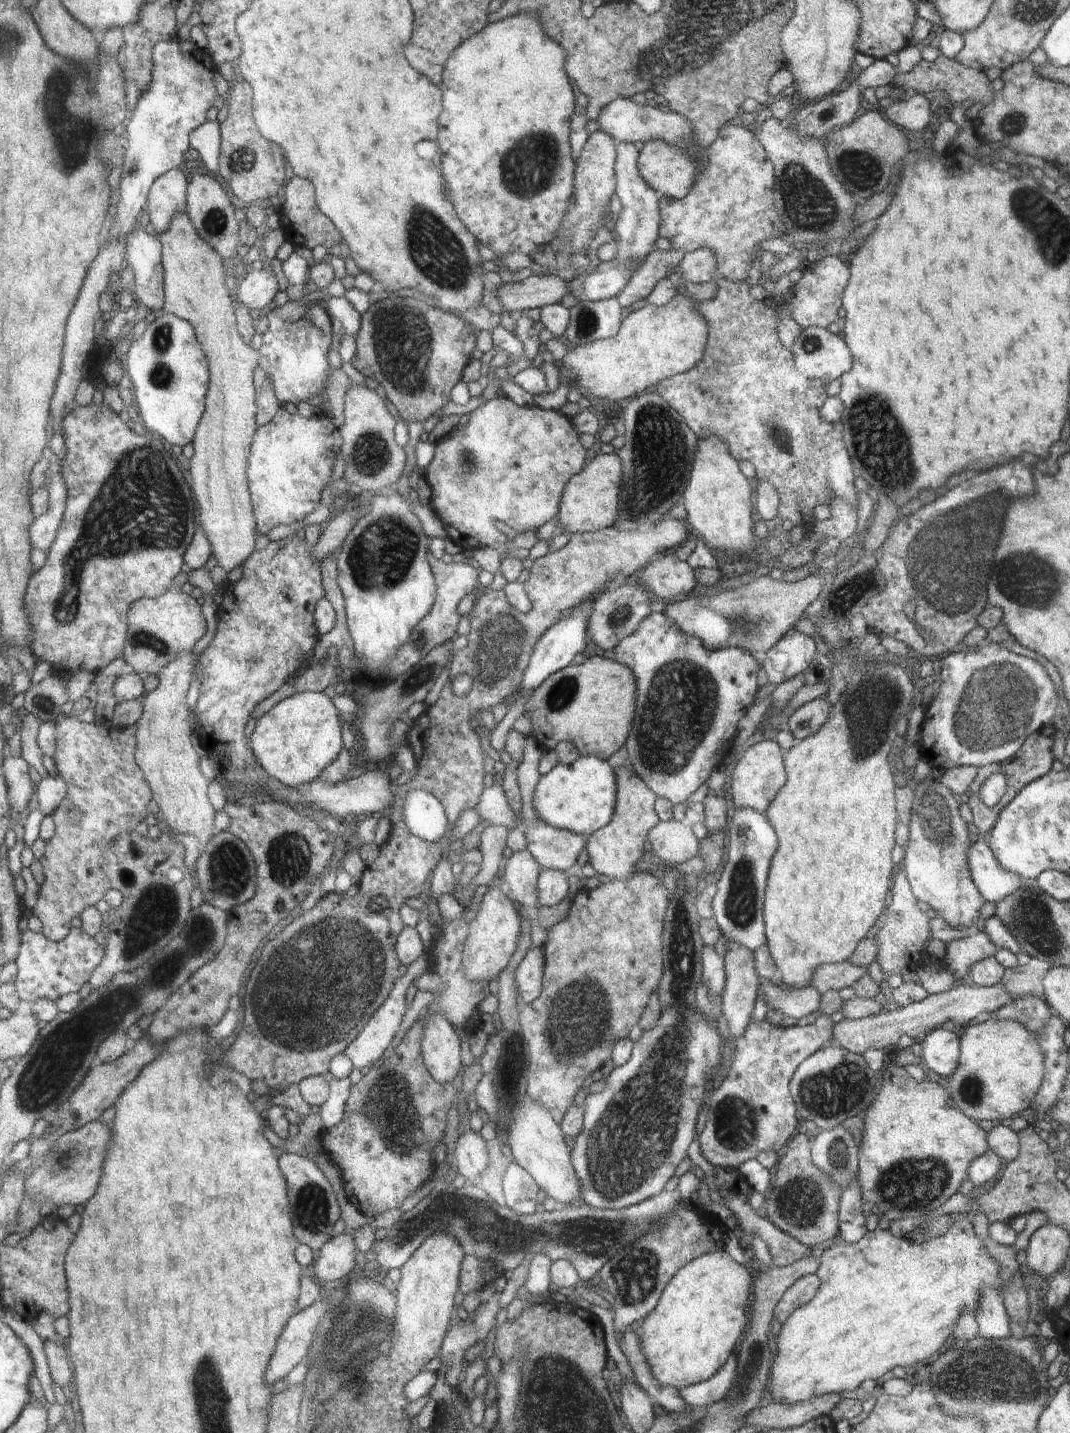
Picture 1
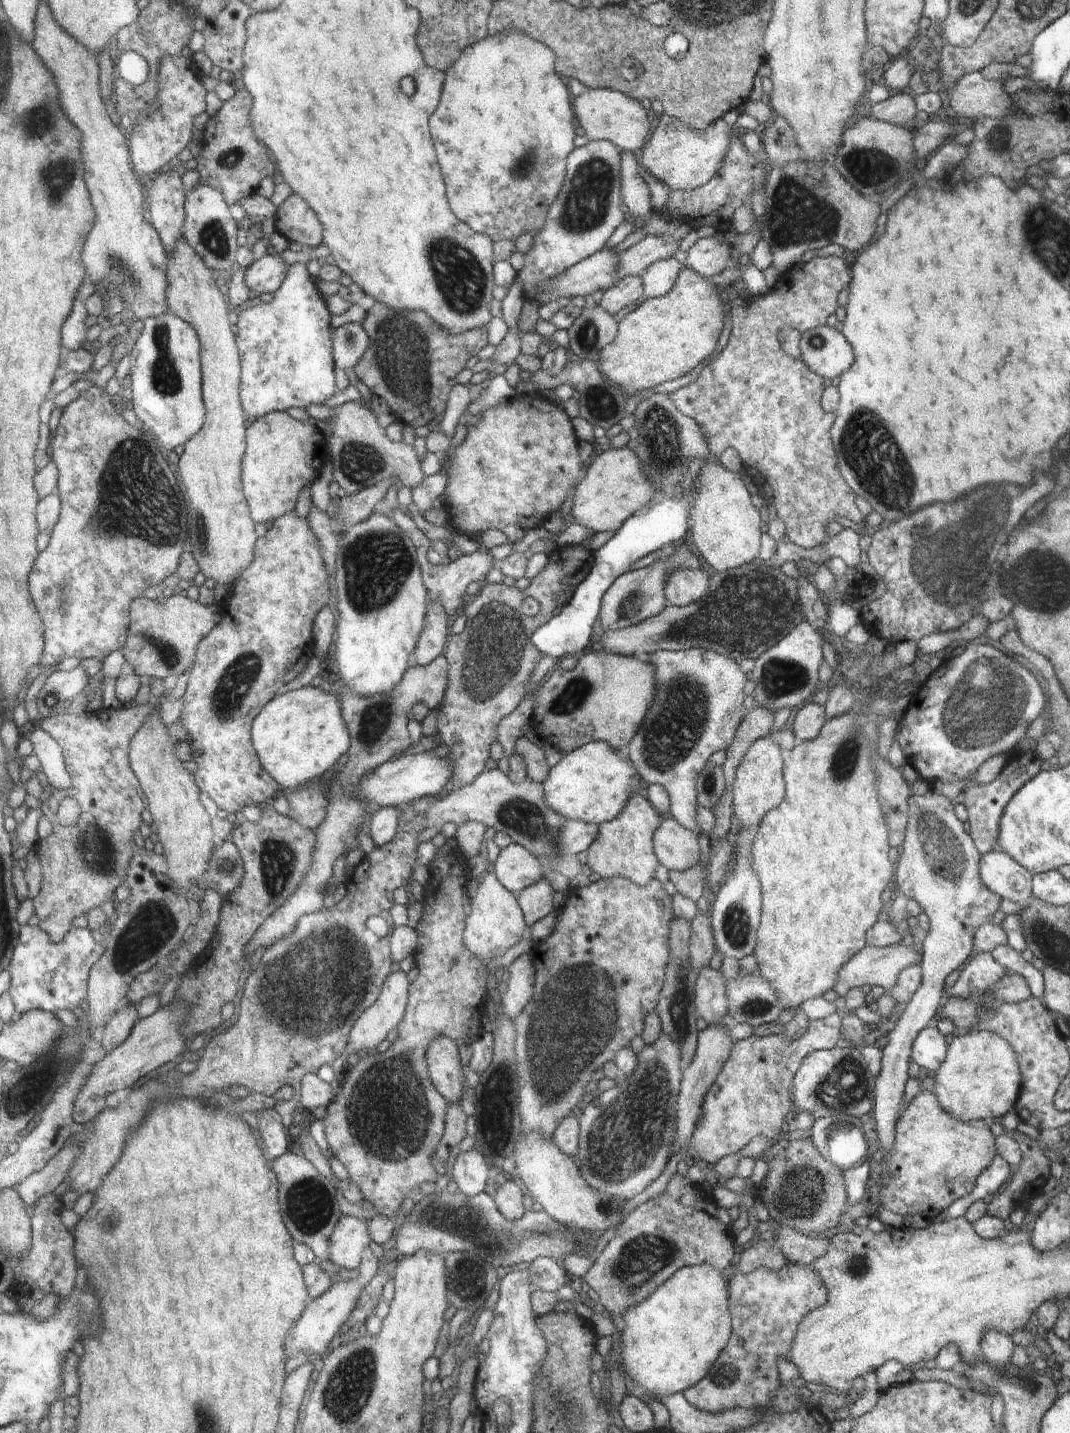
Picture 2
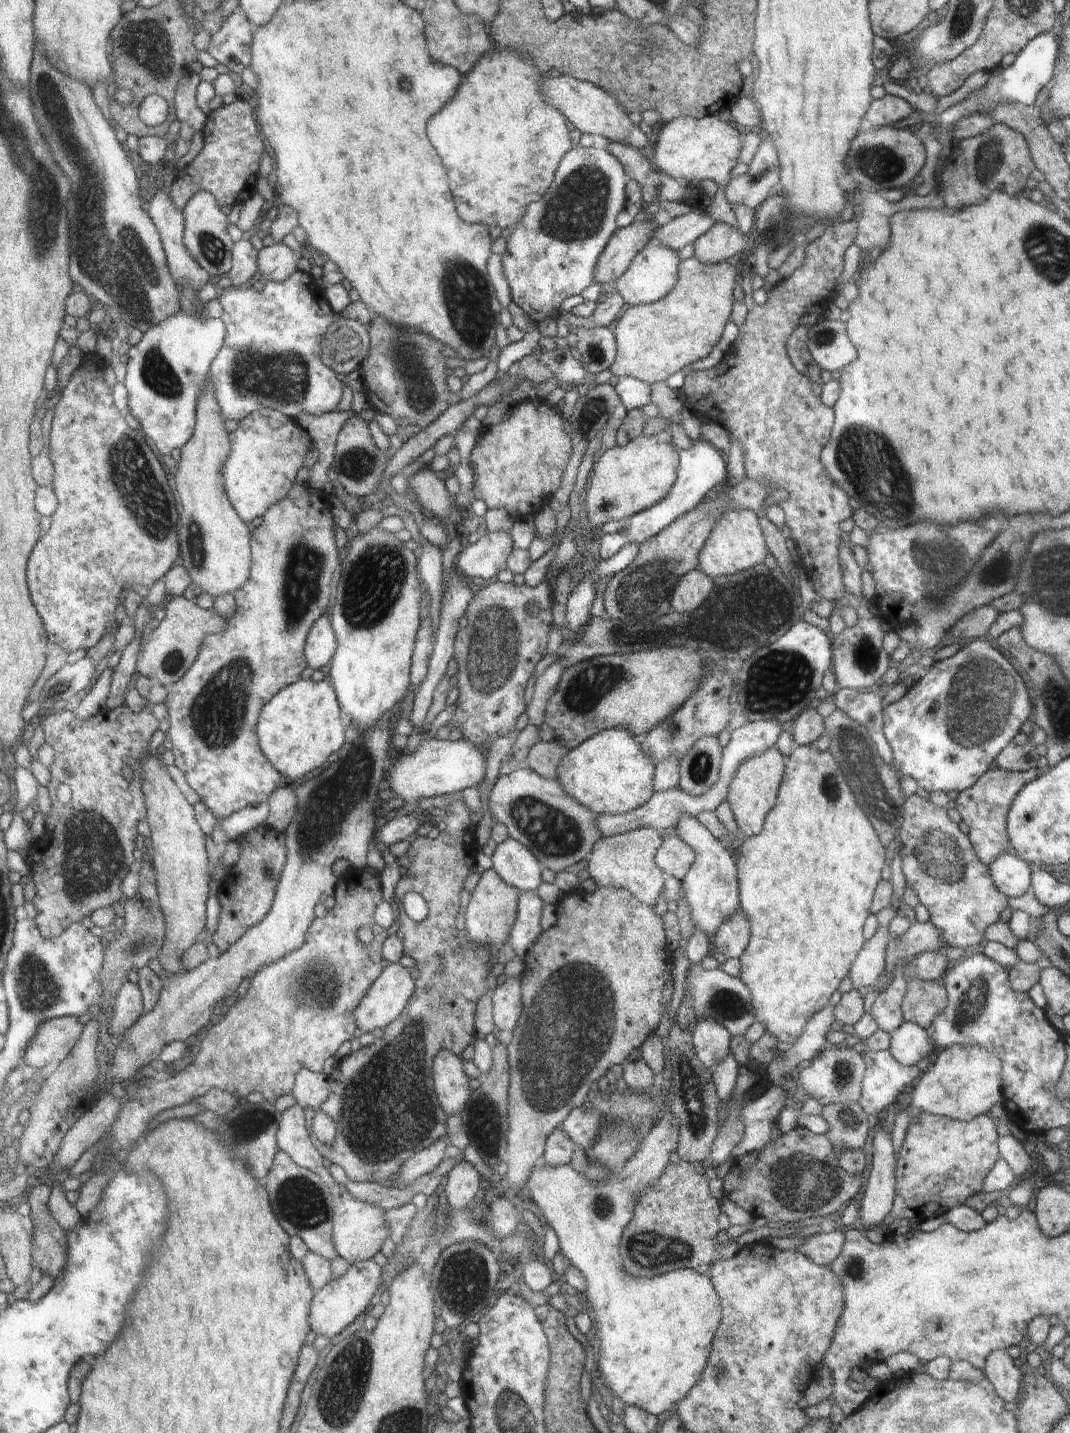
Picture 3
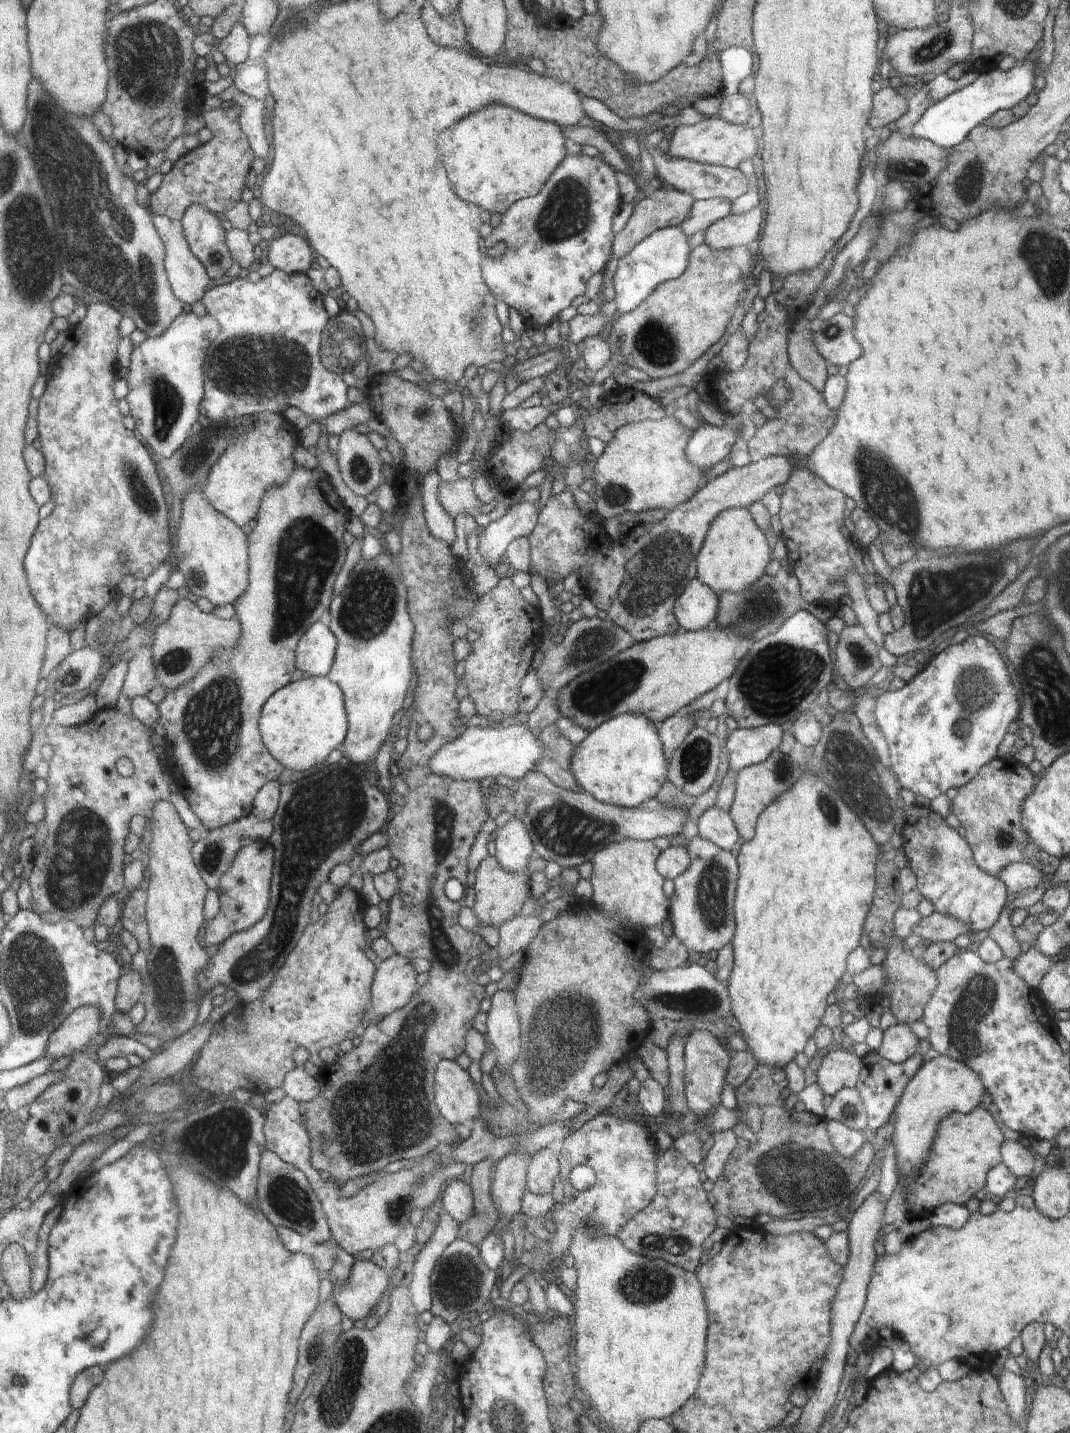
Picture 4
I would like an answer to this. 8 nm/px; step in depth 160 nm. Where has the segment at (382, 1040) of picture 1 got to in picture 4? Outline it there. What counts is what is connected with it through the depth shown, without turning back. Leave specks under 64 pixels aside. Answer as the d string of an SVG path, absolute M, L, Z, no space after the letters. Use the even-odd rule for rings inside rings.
M392 954L390 958L378 961L376 968L375 985L371 988L370 1006L364 1016L364 1024L370 1025L380 1021L384 1016L392 1015L399 1011L402 1006L407 1006L418 992L416 984L416 970L408 962L408 958L399 954Z

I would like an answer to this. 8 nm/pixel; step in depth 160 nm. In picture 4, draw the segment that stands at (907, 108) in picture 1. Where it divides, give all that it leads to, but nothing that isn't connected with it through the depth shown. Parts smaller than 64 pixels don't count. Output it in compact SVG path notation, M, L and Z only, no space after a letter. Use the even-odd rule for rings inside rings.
M882 88L875 95L875 110L871 116L872 129L876 126L888 126L908 112L906 100L898 94L898 90Z

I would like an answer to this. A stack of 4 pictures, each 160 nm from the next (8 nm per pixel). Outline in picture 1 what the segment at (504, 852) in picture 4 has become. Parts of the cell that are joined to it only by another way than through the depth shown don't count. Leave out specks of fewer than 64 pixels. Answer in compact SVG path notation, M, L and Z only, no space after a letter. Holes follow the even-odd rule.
M527 849L514 852L502 869L499 877L510 898L520 905L540 907L538 902L538 876L541 872L538 862Z

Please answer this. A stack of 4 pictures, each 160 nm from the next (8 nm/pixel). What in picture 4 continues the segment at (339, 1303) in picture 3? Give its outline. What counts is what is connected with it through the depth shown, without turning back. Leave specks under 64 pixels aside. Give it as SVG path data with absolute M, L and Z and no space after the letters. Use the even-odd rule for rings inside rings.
M371 1260L356 1261L351 1275L344 1284L333 1283L334 1304L345 1319L345 1326L356 1320L366 1318L366 1314L378 1302L378 1292L384 1294L390 1276L384 1268L378 1270L378 1264Z

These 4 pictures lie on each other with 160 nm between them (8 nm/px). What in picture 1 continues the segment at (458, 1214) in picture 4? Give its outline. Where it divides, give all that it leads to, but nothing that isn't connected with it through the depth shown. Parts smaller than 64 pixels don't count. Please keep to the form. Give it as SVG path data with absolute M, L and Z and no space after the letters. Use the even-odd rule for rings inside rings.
M467 1129L460 1135L455 1144L454 1167L467 1180L467 1184L475 1184L475 1180L486 1168L489 1154L488 1143L479 1132Z

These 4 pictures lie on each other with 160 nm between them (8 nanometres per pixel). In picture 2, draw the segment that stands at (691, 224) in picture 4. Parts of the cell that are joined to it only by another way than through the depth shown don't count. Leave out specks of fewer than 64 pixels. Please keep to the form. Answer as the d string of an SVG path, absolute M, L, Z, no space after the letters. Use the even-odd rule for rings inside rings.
M670 235L644 236L638 244L622 252L620 259L620 279L629 275L640 276L656 260L671 258L680 248L680 240L673 240Z

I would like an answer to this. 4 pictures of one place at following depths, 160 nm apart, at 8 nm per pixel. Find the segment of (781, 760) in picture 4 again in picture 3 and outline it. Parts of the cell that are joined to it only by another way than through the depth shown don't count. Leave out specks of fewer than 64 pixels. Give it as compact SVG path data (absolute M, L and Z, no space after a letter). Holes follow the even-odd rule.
M775 747L764 750L762 754L756 754L748 758L733 777L726 800L734 813L739 834L750 838L760 835L768 812L776 805L778 788L782 784L782 774L784 774L784 764L782 764L782 754Z

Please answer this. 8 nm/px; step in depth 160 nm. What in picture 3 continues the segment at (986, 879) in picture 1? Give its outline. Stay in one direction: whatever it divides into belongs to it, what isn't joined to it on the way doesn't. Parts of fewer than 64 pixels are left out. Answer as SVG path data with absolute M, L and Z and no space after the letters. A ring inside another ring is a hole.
M1009 853L990 864L991 880L1006 897L1021 897L1031 889L1031 868L1026 861Z

